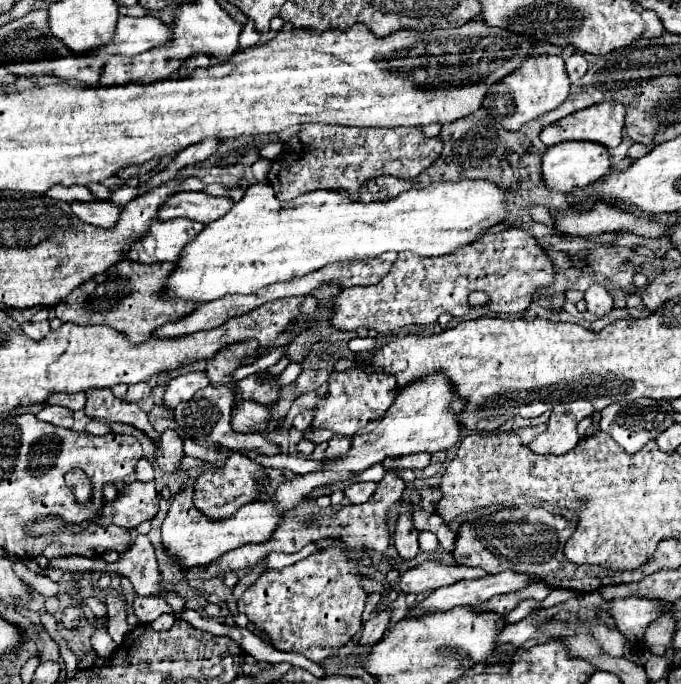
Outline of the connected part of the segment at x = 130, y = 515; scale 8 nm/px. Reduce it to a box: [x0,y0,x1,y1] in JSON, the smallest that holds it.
[94,481,158,529]

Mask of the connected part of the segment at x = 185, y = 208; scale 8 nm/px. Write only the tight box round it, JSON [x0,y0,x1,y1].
[158,193,234,223]

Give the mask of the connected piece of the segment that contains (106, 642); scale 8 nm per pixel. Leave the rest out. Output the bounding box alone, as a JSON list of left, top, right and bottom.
[90,629,118,659]

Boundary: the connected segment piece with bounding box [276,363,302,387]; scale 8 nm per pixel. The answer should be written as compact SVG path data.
M288 365L278 377L276 377L276 385L280 385L280 387L286 387L286 385L290 385L292 381L296 381L296 377L300 375L300 365Z

